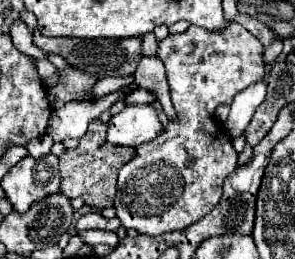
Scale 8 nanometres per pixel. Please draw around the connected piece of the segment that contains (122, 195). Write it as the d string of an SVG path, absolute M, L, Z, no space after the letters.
M230 24L230 28L226 28L226 32L220 34L206 32L198 26L190 26L186 32L170 34L168 38L158 42L158 56L162 58L168 72L176 118L168 120L168 126L164 126L154 140L136 146L136 156L118 172L114 208L124 228L134 228L136 232L148 236L182 230L200 220L218 204L222 196L222 182L228 174L234 172L238 154L232 148L232 140L228 138L228 134L216 126L214 112L216 106L230 104L234 94L264 78L262 52L262 42L238 24Z

